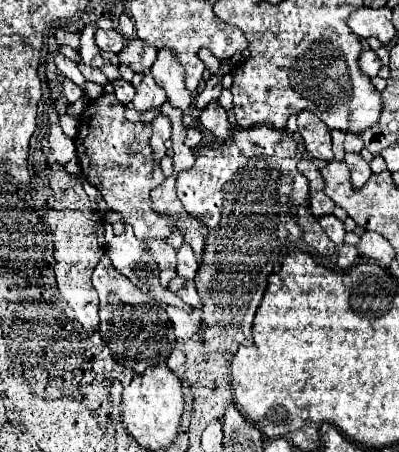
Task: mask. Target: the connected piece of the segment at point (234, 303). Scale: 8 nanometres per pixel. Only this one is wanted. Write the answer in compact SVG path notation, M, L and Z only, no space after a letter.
M250 127L250 129L236 129L232 139L226 141L224 145L212 149L212 147L198 147L194 149L194 155L196 155L196 163L192 169L188 171L182 171L178 173L178 179L176 179L176 191L178 191L178 199L182 201L184 209L200 219L206 227L208 227L208 237L206 237L206 249L204 249L204 261L202 265L198 267L198 273L196 273L196 289L202 297L202 323L206 325L204 333L202 333L202 339L204 339L204 351L210 353L210 351L224 351L226 347L234 347L234 345L252 345L252 319L254 319L254 313L262 301L262 295L266 291L266 285L268 285L268 275L272 271L278 269L282 257L284 257L284 251L286 247L290 247L292 241L300 239L302 237L302 229L296 225L296 219L294 217L294 211L292 207L296 205L308 205L308 181L304 175L298 173L296 169L296 163L300 161L300 153L298 153L298 147L296 147L296 141L286 133L286 131L278 131L278 129L272 129L272 127Z

